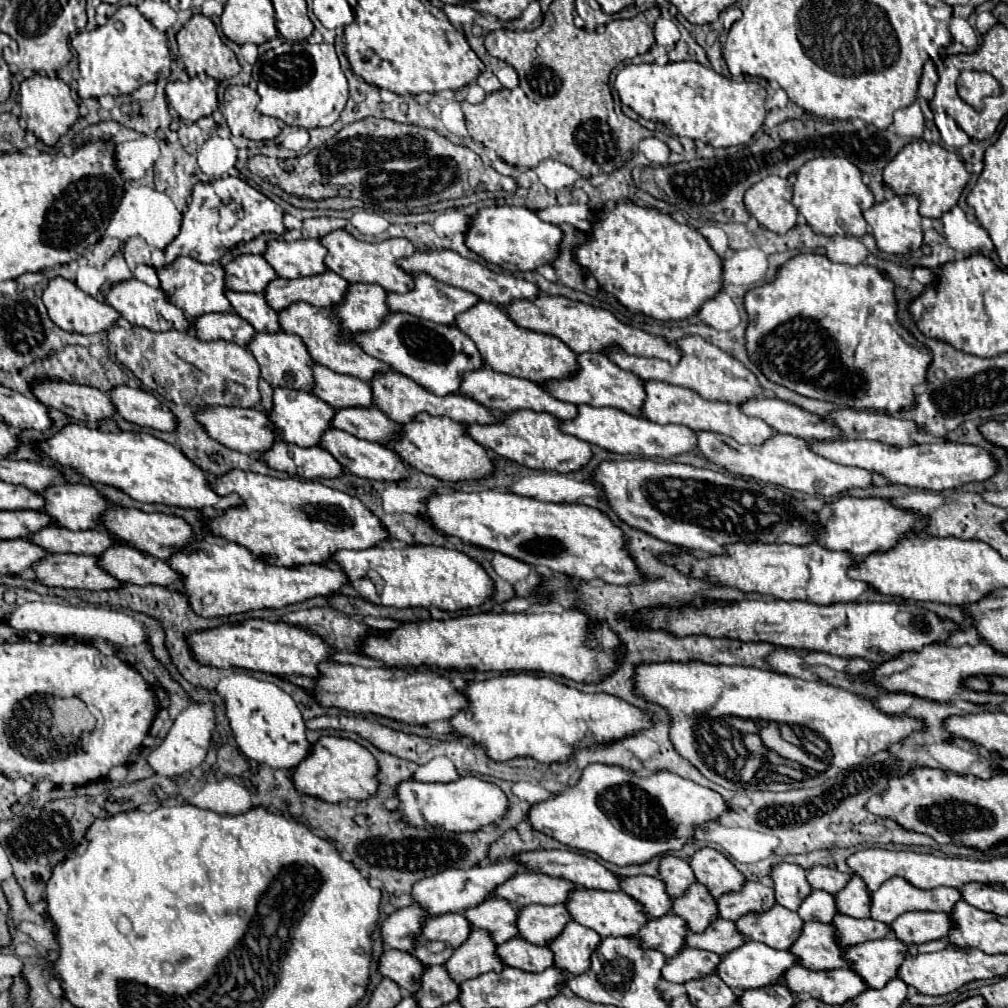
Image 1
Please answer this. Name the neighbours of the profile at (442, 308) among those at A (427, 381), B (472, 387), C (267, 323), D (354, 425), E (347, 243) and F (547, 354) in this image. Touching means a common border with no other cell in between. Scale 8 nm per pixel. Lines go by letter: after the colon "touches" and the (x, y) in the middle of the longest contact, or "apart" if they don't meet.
A: touches (421, 317)
B: apart
C: apart
D: apart
E: touches (407, 290)
F: touches (464, 311)

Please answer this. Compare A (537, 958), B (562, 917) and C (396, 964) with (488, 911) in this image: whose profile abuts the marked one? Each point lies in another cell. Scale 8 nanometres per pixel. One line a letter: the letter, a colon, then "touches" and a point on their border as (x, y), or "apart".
A: touches (507, 940)
B: touches (515, 923)
C: apart

